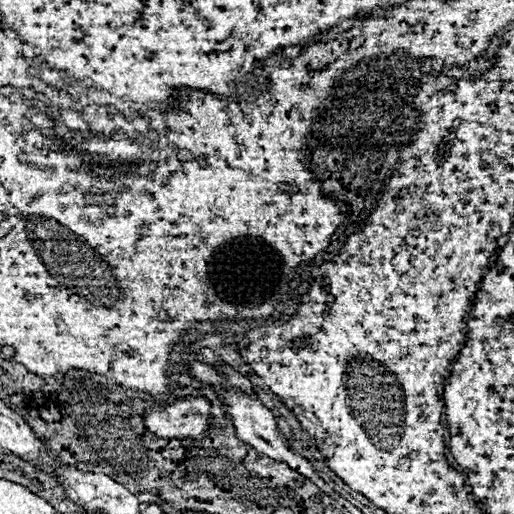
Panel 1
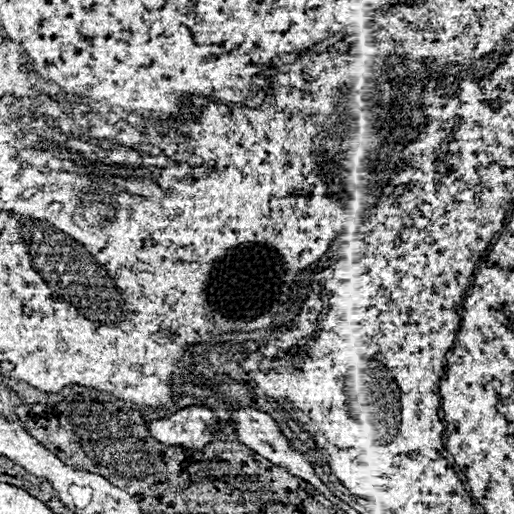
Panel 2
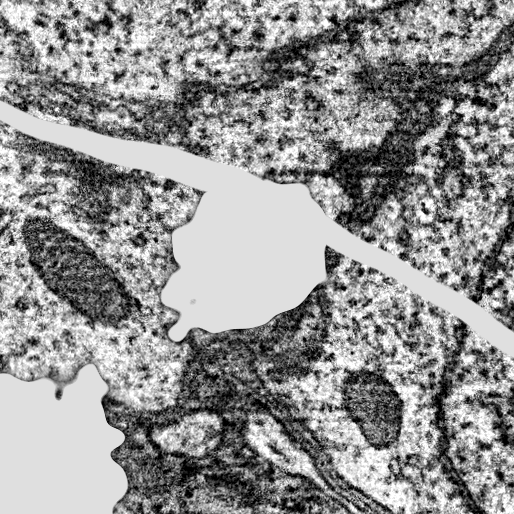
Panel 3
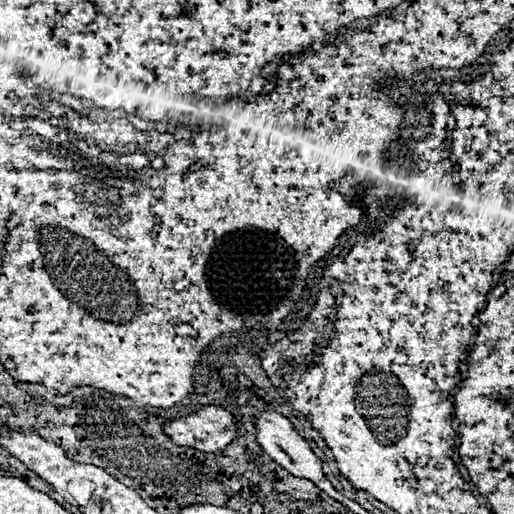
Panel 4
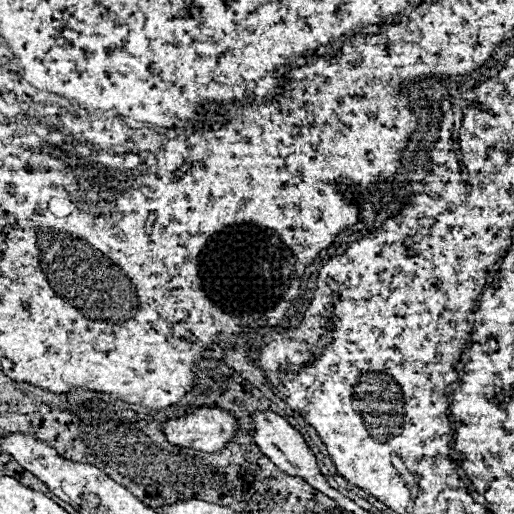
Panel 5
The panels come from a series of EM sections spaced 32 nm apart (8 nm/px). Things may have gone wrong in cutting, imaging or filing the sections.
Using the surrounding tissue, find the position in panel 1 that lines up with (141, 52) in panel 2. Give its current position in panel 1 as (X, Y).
(138, 45)

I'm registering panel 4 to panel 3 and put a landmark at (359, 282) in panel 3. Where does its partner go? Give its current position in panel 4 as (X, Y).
(372, 271)

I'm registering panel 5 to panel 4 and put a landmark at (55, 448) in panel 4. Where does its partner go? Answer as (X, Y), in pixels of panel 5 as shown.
(49, 446)

